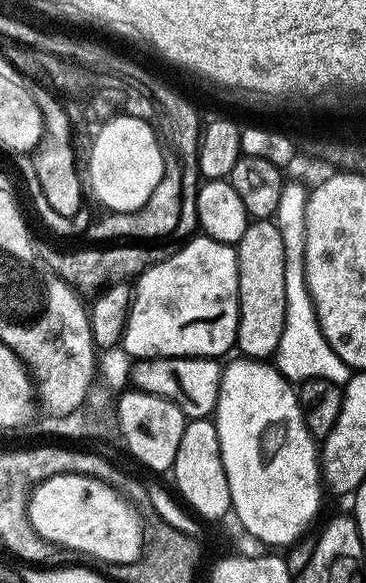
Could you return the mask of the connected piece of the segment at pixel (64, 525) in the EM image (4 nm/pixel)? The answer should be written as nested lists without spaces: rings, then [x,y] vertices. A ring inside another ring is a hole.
[[[62,474],[46,479],[28,498],[28,518],[34,531],[52,545],[97,557],[108,565],[134,563],[146,548],[146,528],[137,508],[119,490],[98,478]]]

